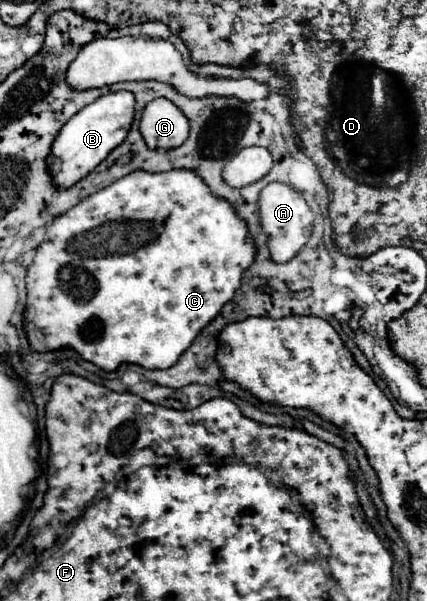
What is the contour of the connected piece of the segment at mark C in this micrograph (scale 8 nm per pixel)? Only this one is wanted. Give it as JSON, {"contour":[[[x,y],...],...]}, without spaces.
{"contour":[[[135,171],[109,187],[85,197],[67,213],[55,217],[53,225],[45,233],[45,241],[37,247],[37,255],[27,269],[27,311],[25,311],[25,335],[29,353],[49,351],[73,351],[81,359],[95,363],[103,371],[117,371],[123,363],[139,365],[145,369],[169,369],[177,363],[181,353],[193,343],[197,333],[219,313],[219,309],[233,297],[239,285],[241,273],[251,265],[255,257],[253,243],[243,219],[233,213],[233,207],[211,195],[209,187],[193,171],[167,171],[167,173],[145,173]]]}

